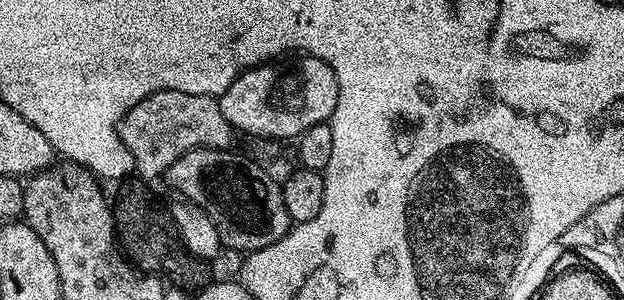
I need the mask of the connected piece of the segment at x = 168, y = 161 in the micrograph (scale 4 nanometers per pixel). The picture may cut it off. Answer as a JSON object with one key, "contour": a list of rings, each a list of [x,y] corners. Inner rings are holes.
{"contour":[[[162,89],[156,93],[150,93],[145,99],[141,99],[123,116],[119,123],[119,140],[122,148],[133,155],[138,176],[142,180],[151,183],[154,177],[162,178],[170,165],[181,155],[185,155],[194,149],[231,149],[234,146],[236,130],[221,115],[221,107],[218,100],[209,93],[186,93],[185,91],[173,91]]]}

